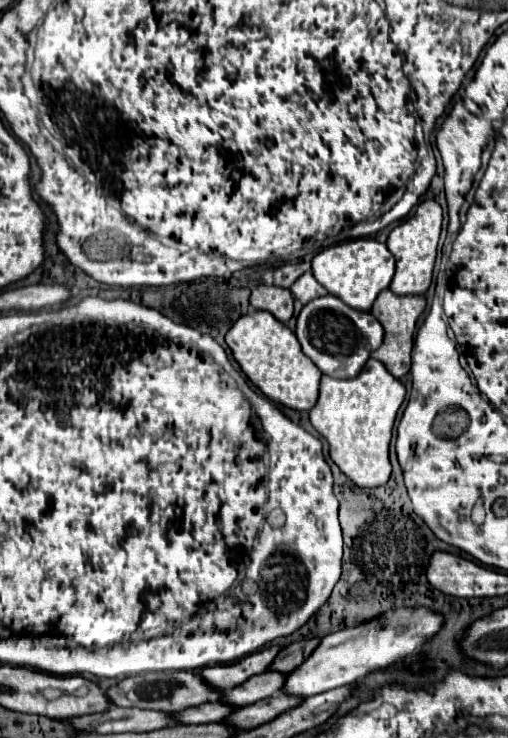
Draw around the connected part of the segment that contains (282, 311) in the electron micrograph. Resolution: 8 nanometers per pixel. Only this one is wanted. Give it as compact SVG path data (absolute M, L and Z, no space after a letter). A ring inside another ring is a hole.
M258 285L256 289L252 289L250 305L254 309L270 311L282 323L288 323L288 319L294 313L294 309L292 309L294 299L292 299L290 289L282 289L276 285Z

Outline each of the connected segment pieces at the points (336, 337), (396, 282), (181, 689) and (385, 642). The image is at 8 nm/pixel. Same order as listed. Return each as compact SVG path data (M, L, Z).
M324 295L306 303L296 319L294 333L302 345L302 351L314 361L314 365L324 375L330 375L334 379L356 377L372 351L382 345L384 337L384 329L372 313L352 309L334 295Z
M426 199L416 207L416 213L396 225L388 235L388 249L396 259L396 275L390 283L390 291L398 295L424 295L432 281L434 261L436 261L436 247L442 227L442 207L434 199Z
M170 671L170 673L140 673L122 679L114 687L106 691L106 697L112 705L118 707L138 707L138 709L154 709L162 713L176 713L194 705L202 705L206 701L218 701L220 693L210 689L198 673L192 671Z
M420 607L420 609L396 609L388 611L382 617L376 617L368 623L358 627L342 629L332 635L320 639L318 647L306 657L302 665L290 671L284 679L282 693L296 699L308 699L312 695L350 685L356 679L362 679L366 673L374 669L382 669L390 663L402 661L404 657L412 655L426 639L430 639L442 627L442 615Z

